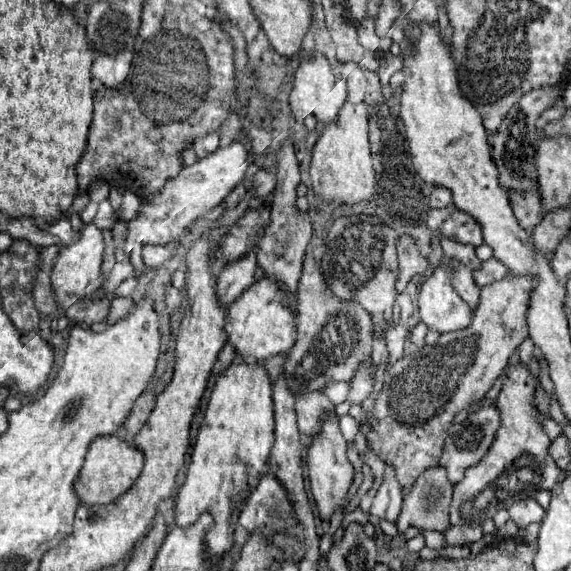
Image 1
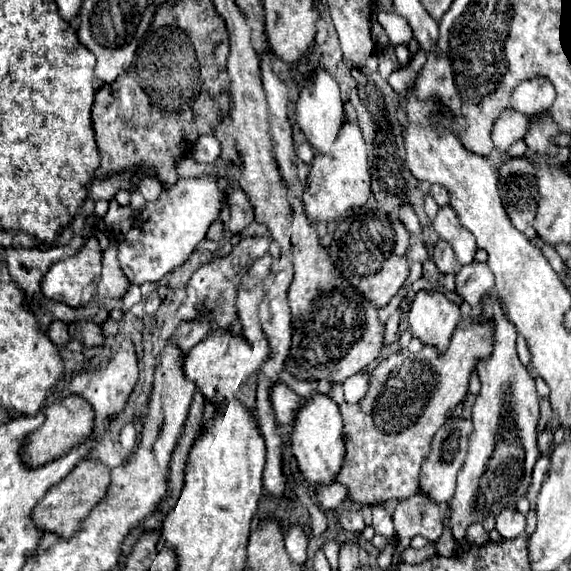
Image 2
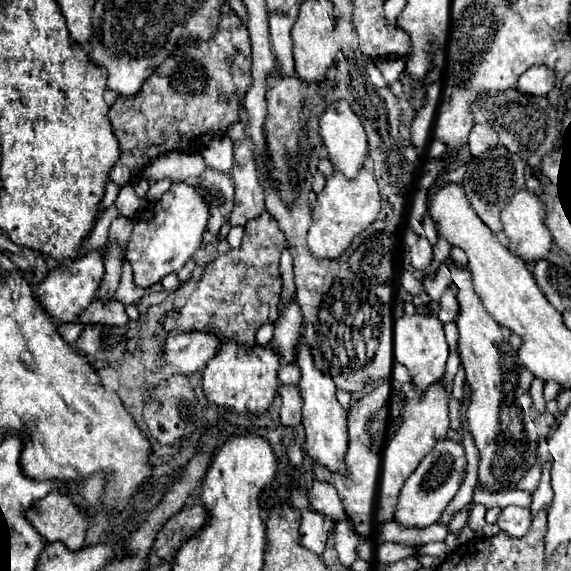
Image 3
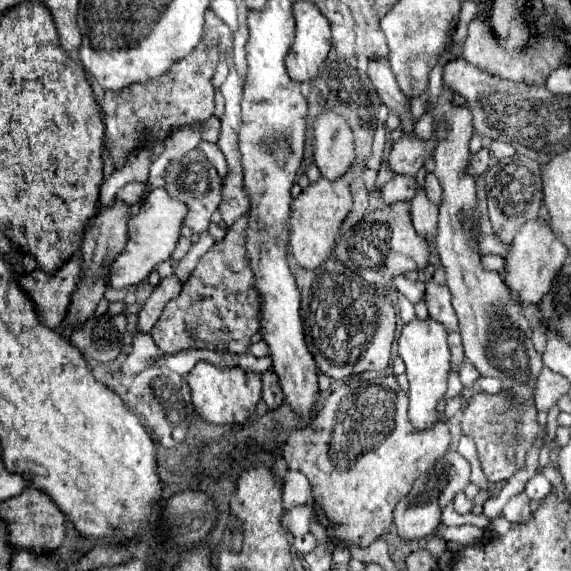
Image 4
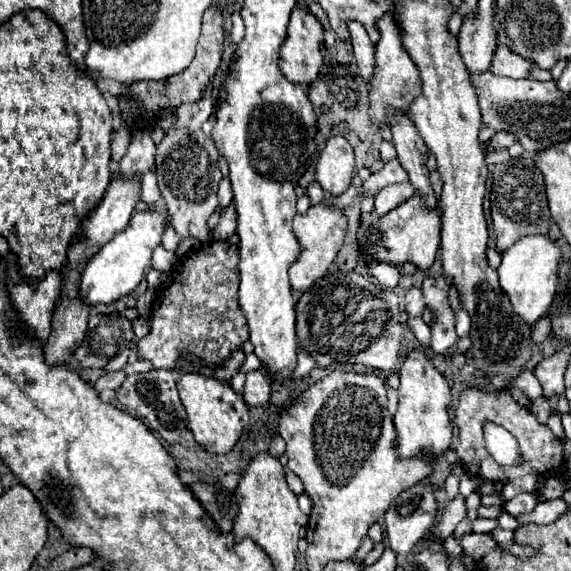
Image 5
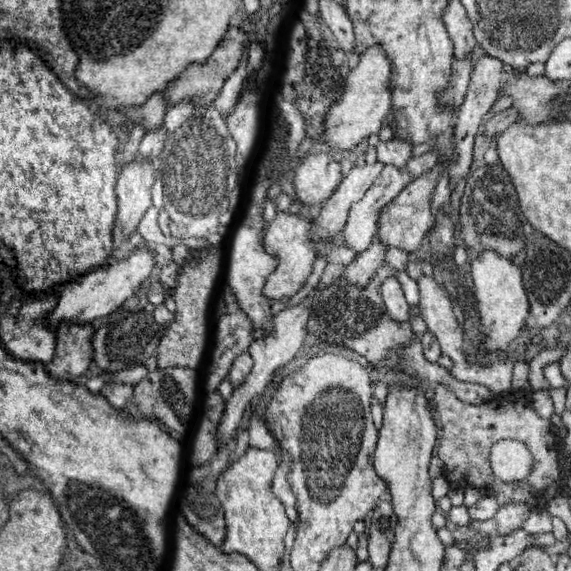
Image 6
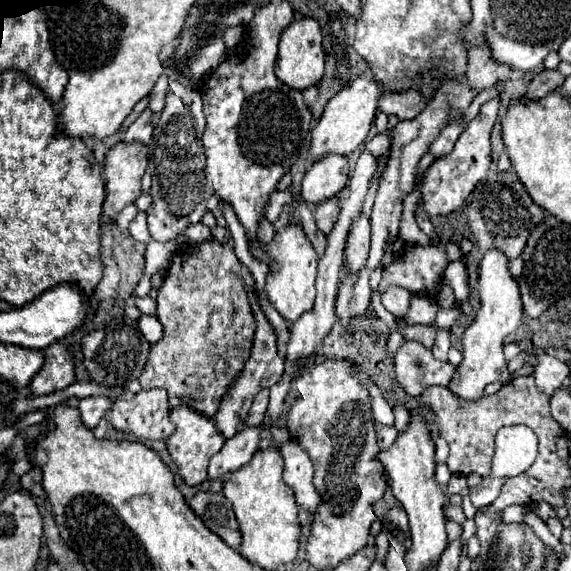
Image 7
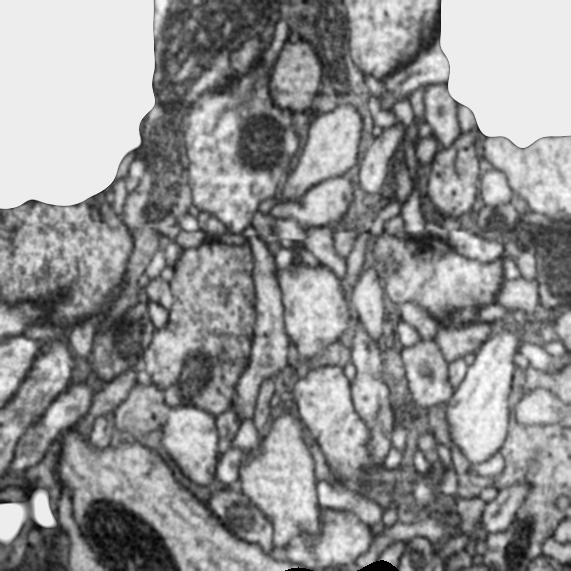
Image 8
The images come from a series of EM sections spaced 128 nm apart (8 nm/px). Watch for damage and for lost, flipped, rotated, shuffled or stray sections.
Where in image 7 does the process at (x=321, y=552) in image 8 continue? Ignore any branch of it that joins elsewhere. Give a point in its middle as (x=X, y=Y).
(x=334, y=412)

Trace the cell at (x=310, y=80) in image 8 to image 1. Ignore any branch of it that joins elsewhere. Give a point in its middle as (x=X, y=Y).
(x=281, y=1)

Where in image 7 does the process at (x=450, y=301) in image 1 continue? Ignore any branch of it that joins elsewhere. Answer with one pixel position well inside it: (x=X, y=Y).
(x=410, y=462)

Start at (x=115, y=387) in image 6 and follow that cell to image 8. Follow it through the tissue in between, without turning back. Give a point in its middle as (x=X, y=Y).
(x=71, y=406)

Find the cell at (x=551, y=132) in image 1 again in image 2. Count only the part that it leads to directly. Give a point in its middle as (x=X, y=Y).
(x=515, y=20)

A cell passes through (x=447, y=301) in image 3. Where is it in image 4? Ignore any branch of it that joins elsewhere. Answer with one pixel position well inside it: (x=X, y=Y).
(x=439, y=301)

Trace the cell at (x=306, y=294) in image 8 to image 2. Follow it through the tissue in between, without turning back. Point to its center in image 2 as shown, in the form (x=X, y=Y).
(x=340, y=172)

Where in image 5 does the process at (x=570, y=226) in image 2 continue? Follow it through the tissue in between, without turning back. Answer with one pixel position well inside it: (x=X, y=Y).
(x=529, y=272)

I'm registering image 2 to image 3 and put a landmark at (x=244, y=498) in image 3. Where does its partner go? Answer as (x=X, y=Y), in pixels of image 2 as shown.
(x=230, y=496)

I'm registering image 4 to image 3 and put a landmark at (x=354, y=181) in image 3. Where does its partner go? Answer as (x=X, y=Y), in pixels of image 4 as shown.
(x=335, y=172)

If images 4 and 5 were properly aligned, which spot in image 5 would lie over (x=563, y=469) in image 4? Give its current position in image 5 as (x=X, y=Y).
(x=569, y=468)

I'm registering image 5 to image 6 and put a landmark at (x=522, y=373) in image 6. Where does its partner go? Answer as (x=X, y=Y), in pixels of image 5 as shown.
(x=534, y=374)

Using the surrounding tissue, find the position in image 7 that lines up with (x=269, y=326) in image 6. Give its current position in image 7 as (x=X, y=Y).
(x=288, y=332)

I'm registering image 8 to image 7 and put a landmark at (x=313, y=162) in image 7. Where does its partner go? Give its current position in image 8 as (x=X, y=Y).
(x=312, y=176)

